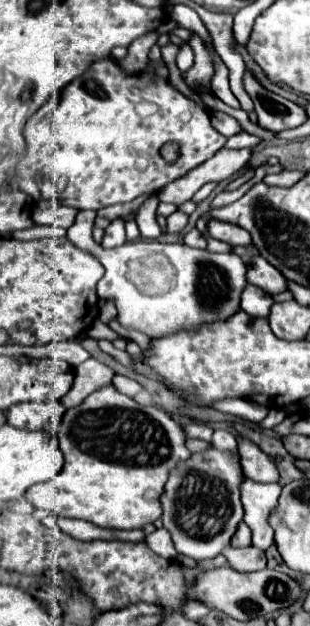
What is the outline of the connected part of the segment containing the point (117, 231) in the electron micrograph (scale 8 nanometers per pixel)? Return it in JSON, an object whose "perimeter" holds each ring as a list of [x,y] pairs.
{"perimeter":[[[115,219],[111,221],[111,225],[105,229],[105,237],[103,237],[103,247],[115,247],[117,243],[125,243],[125,227],[123,227],[123,219]]]}

